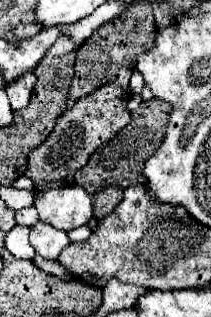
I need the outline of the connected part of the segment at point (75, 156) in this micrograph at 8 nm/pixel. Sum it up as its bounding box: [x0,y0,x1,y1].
[24,68,132,192]

